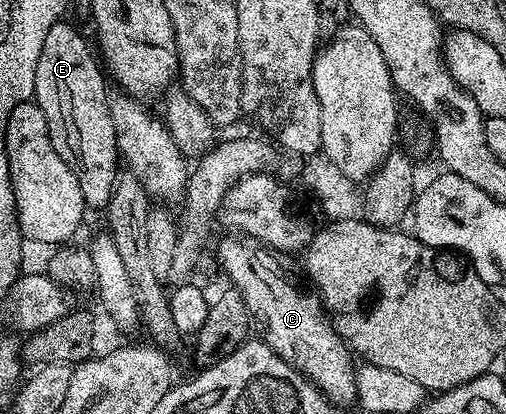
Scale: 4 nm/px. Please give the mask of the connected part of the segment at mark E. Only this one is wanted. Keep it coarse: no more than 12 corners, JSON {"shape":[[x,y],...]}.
{"shape":[[54,23],[33,102],[87,208],[120,172],[111,96],[72,24]]}

